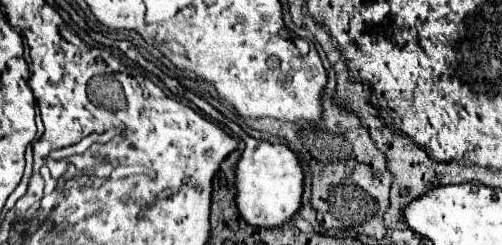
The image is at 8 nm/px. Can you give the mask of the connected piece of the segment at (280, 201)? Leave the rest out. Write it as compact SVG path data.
M130 47L125 54L130 60L144 67L144 69L152 71L154 75L158 75L173 94L184 95L189 101L196 105L199 110L211 118L211 120L217 123L226 123L226 125L246 143L244 153L242 153L242 157L238 159L236 171L234 171L234 173L236 173L236 177L234 177L234 185L236 185L236 205L238 205L240 215L246 219L246 223L250 223L250 225L254 225L254 227L278 227L278 225L290 223L290 221L292 221L292 215L294 215L294 213L298 211L298 207L300 207L300 199L302 199L302 191L304 191L304 189L302 189L302 179L304 179L304 175L302 175L302 167L300 167L296 155L294 155L286 145L264 143L264 141L258 141L258 139L246 135L236 123L228 121L223 114L213 108L203 98L196 96L190 91L184 91L184 89L180 87L180 83L177 79L165 75L158 67L154 67L150 61L146 61L146 59L136 51L136 48Z

